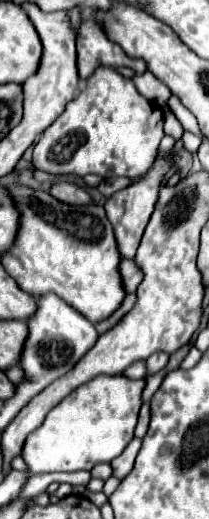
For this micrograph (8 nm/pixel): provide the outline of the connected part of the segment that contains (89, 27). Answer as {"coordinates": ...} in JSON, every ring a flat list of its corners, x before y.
{"coordinates":[[94,18,82,20,76,34,78,34,76,38,78,74,82,82,88,80,94,74,94,70,100,66,112,66,112,68,128,66,136,74,142,74,148,70,142,58,130,58,120,44,112,42,104,32,104,26,98,24]]}

